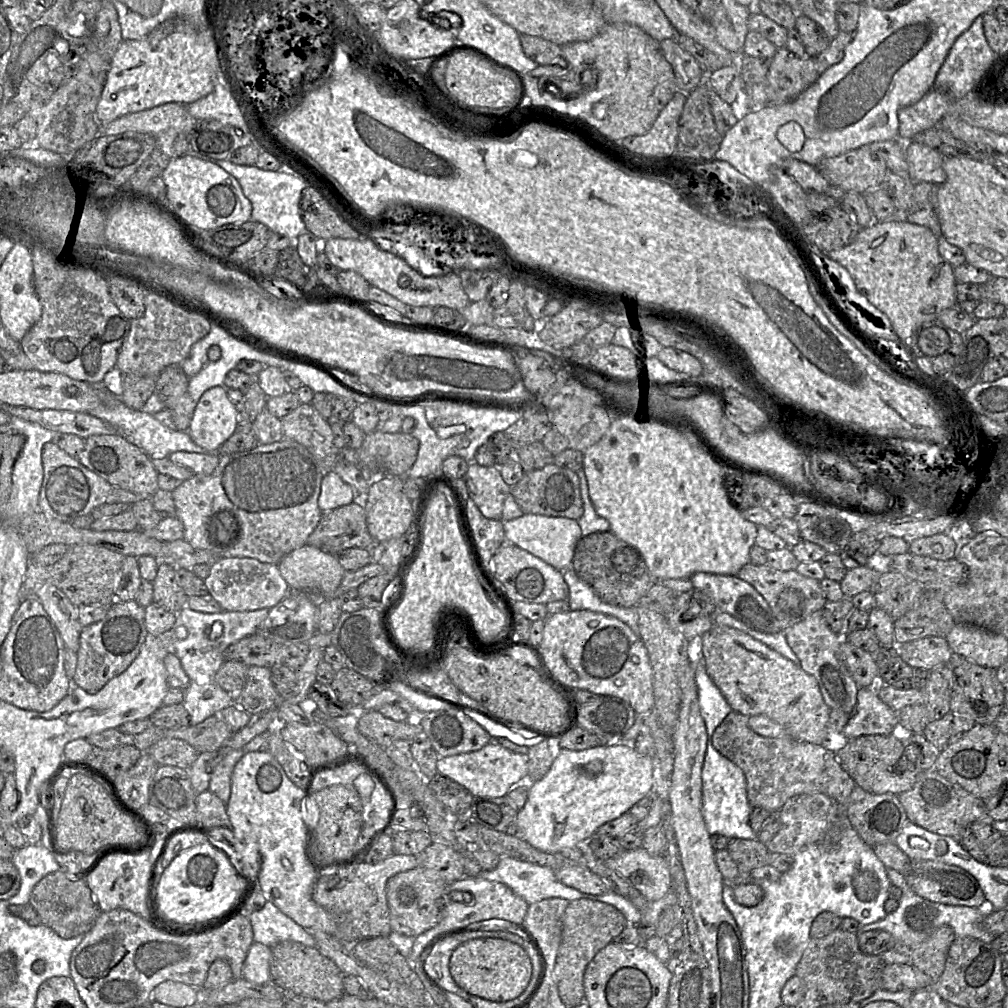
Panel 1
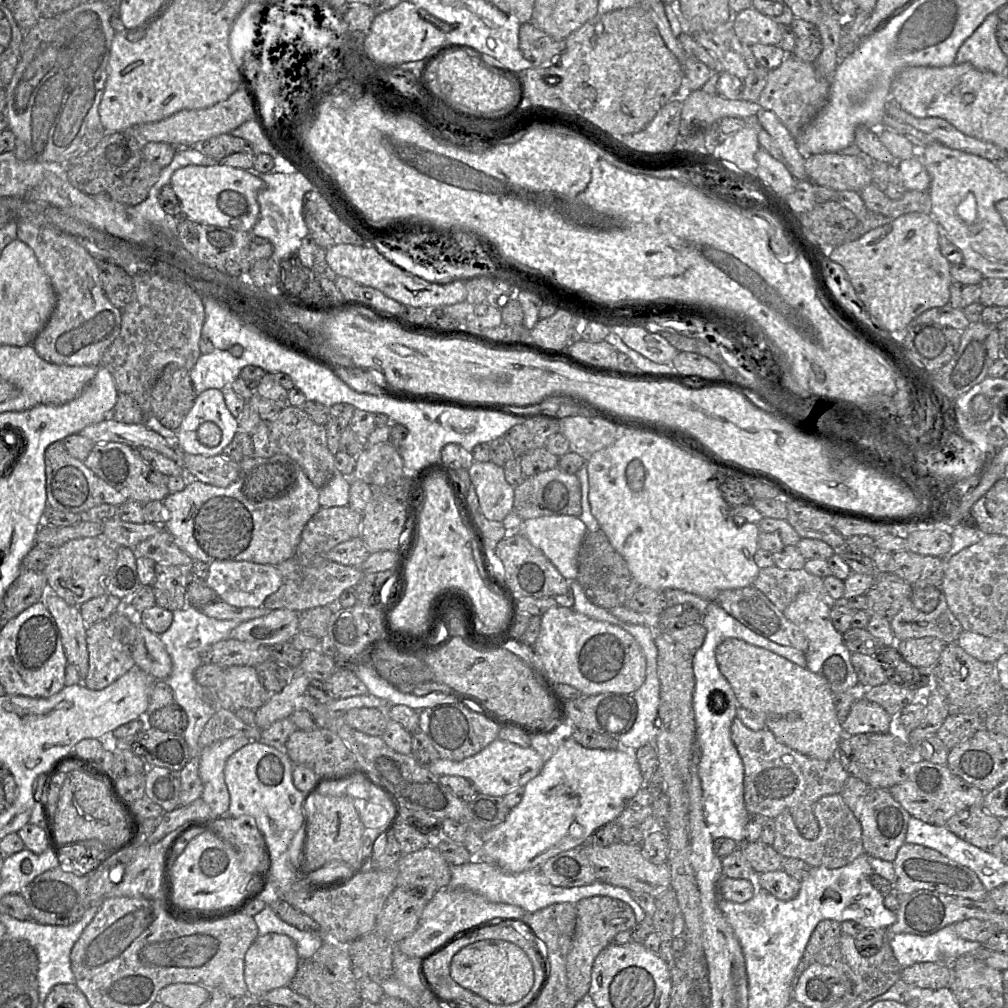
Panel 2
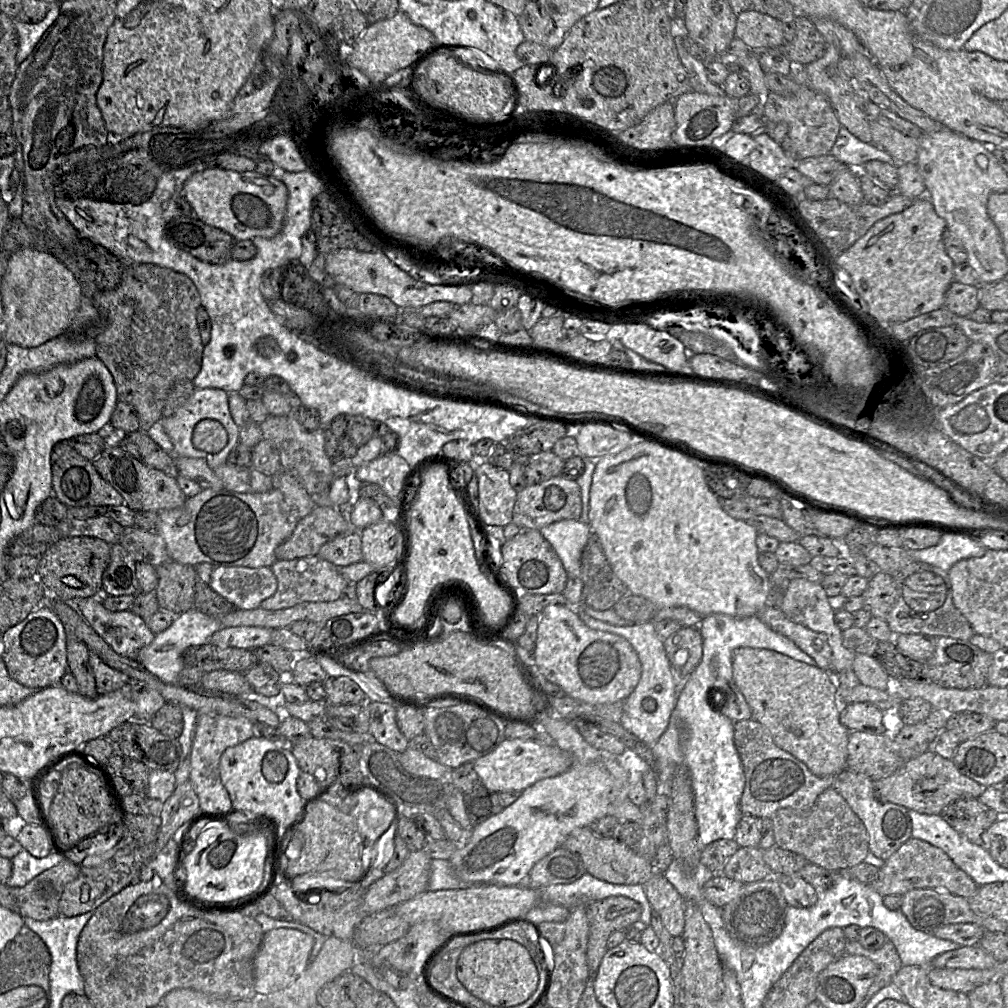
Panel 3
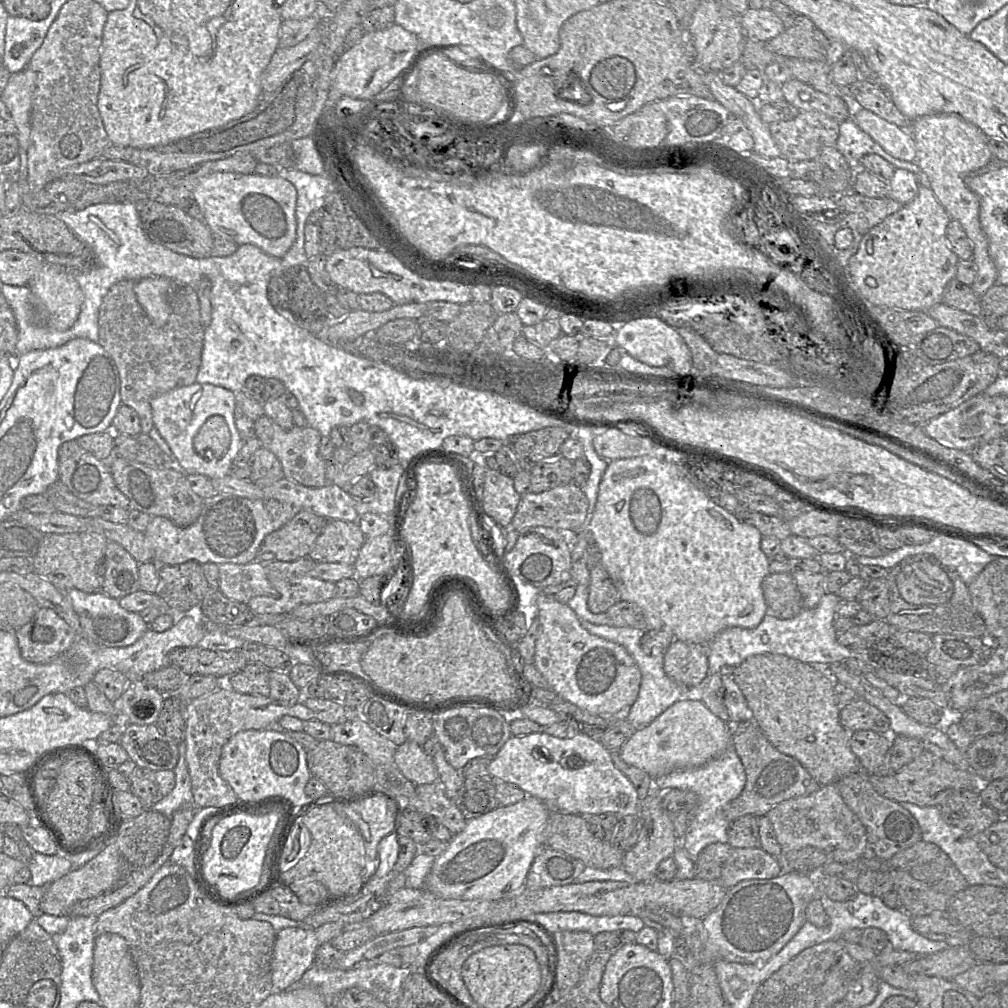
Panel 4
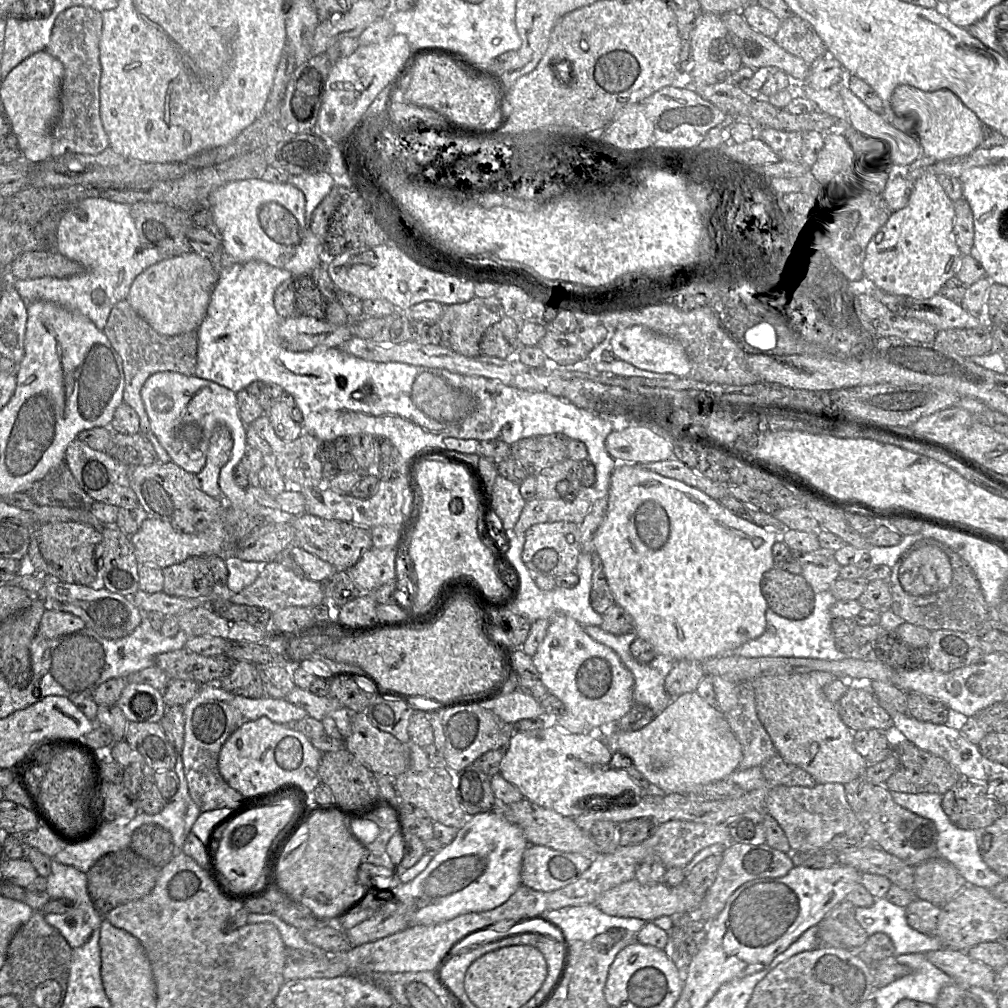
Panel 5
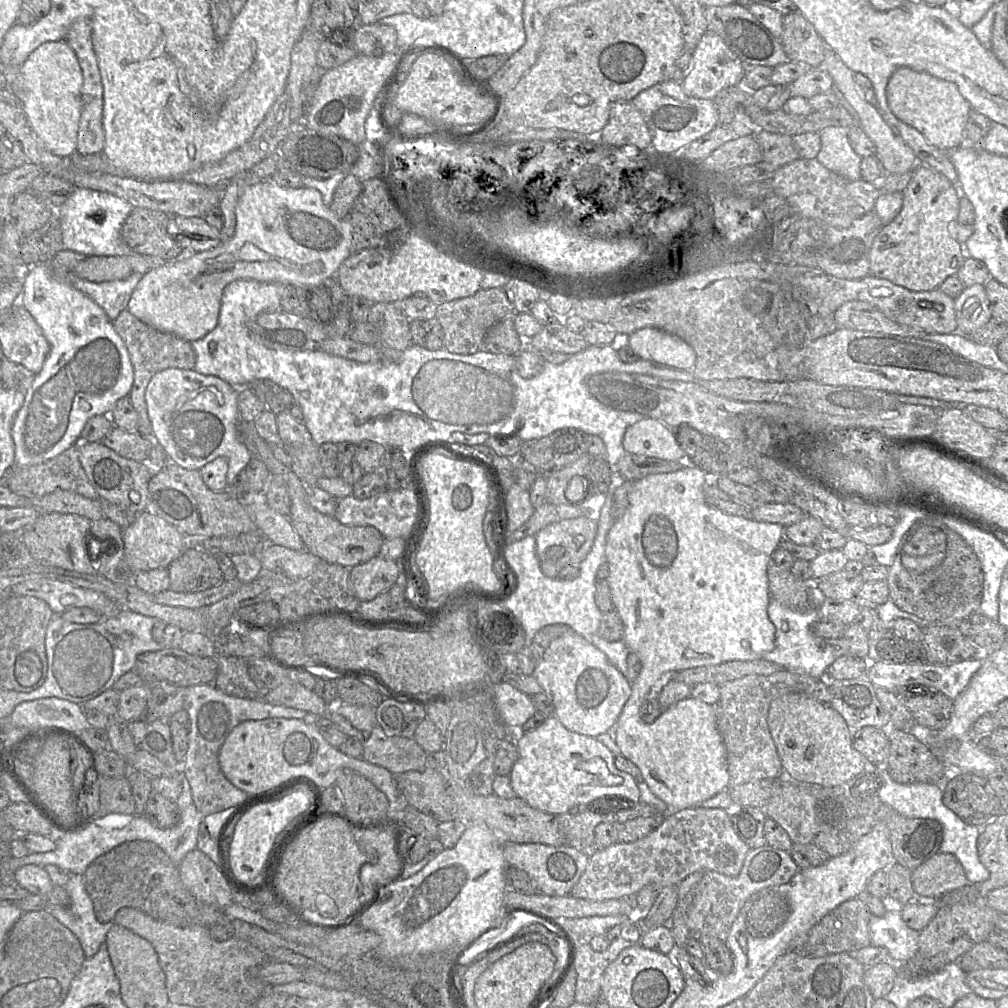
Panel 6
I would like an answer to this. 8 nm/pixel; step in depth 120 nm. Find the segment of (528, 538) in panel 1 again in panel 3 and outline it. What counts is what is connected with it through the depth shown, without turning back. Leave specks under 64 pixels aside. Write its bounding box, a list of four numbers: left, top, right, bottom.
[540,519,590,577]

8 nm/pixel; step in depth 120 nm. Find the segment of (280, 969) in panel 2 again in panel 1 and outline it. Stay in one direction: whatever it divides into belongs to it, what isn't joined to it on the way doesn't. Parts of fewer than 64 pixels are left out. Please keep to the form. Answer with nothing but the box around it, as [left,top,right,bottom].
[242,942,271,985]

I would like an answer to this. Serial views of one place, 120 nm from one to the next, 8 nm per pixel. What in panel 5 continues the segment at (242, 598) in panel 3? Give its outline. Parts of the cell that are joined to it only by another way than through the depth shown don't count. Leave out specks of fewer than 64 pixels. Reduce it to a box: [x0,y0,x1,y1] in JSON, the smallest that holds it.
[225,556,266,594]

